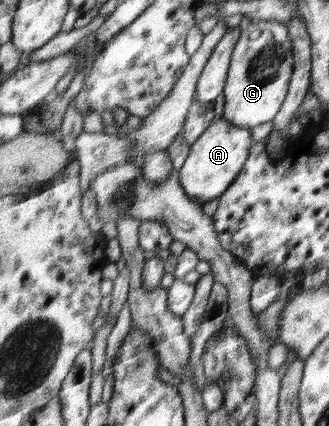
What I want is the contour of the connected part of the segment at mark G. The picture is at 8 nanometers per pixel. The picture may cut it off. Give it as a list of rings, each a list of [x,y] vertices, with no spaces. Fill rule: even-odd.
[[[275,20],[250,23],[240,33],[231,54],[222,92],[225,96],[224,119],[235,126],[250,129],[274,122],[288,96],[295,72],[296,59],[289,26]]]

